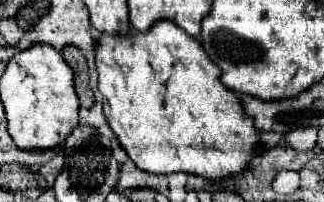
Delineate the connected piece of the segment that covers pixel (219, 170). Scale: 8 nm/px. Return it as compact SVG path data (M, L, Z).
M161 21L155 23L151 31L133 31L129 37L105 33L95 49L95 59L107 123L139 169L155 175L183 171L205 177L211 183L221 183L251 167L261 147L261 131L253 119L245 115L241 97L221 83L221 69L207 57L201 43L175 23Z

